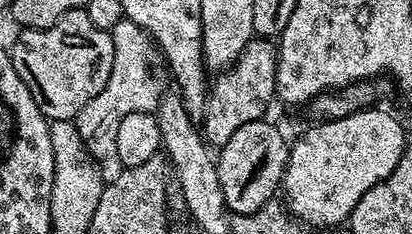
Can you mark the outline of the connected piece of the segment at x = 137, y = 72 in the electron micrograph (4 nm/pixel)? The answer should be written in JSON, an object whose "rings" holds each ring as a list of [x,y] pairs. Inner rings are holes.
{"rings":[[[123,19],[113,27],[111,35],[115,46],[115,62],[111,62],[111,76],[107,78],[107,84],[103,86],[103,90],[99,90],[99,94],[95,94],[95,98],[91,98],[91,102],[87,102],[87,106],[83,106],[83,110],[75,118],[79,138],[83,138],[89,153],[98,165],[105,170],[118,167],[115,138],[119,134],[119,122],[123,122],[123,118],[127,118],[127,114],[135,114],[136,112],[156,113],[163,95],[162,89],[157,89],[157,84],[153,81],[153,52],[155,56],[155,48],[150,41],[149,33],[135,22]]]}

